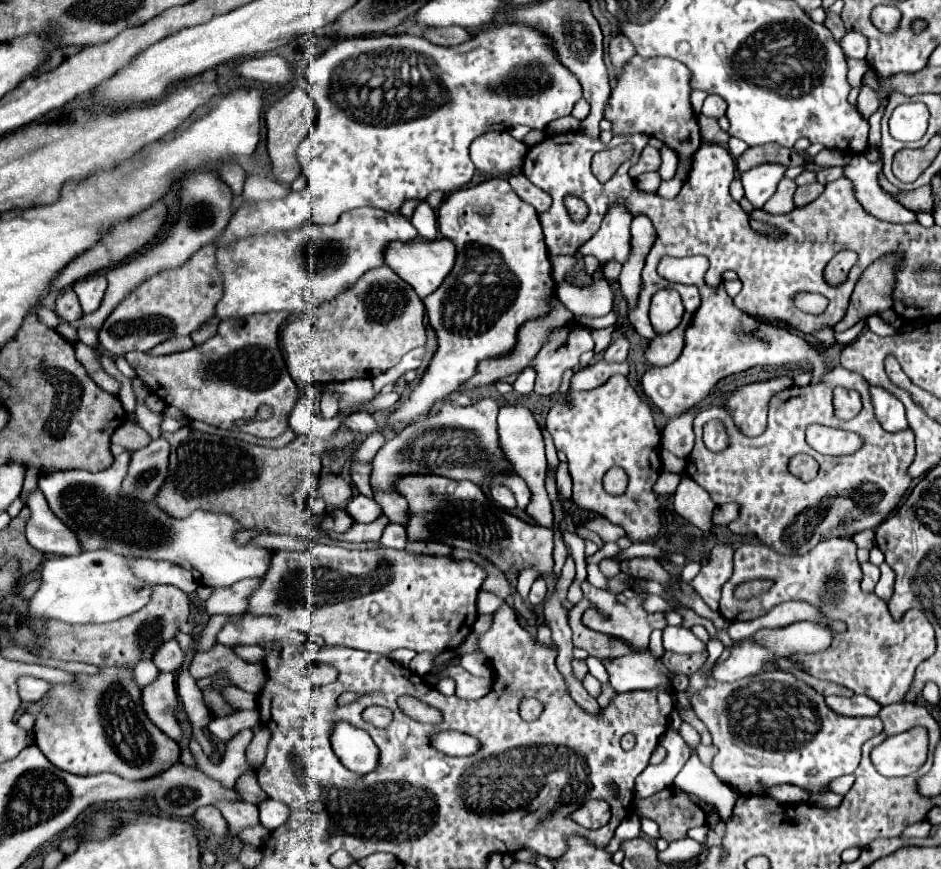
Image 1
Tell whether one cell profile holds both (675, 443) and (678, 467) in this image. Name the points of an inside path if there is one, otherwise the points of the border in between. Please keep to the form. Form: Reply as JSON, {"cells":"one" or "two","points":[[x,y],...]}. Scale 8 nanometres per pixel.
{"cells":"two","points":[[662,449],[669,451],[670,453],[673,453],[674,455],[676,455],[676,457],[681,457],[682,459],[686,460]]}

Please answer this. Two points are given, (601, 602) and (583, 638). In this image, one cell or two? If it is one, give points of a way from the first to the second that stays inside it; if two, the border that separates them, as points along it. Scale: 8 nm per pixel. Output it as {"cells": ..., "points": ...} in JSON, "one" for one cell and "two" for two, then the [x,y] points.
{"cells":"two","points":[[584,598],[590,601],[592,607],[588,607],[584,611],[582,623],[589,630],[606,634],[631,644],[636,651]]}

